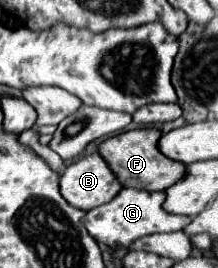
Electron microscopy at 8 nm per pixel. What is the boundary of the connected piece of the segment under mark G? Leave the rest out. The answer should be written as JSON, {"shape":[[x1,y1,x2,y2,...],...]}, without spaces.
{"shape":[[123,187,119,191,119,195,101,207,91,209,85,219,83,225,89,231,89,235,97,241,97,243,105,243,109,247,123,247,129,249,137,239,151,235,151,233,169,233,169,231,181,231,189,225,191,217,183,217,183,215,171,215,167,213,161,205,165,201,165,193,149,193,143,189,131,189,131,187]]}

